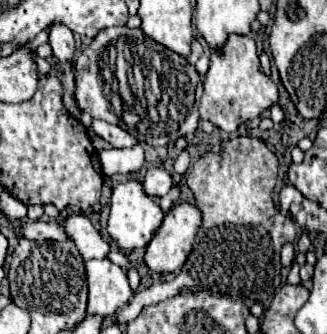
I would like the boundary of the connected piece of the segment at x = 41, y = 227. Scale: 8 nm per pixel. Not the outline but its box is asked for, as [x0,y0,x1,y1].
[22,220,70,240]

